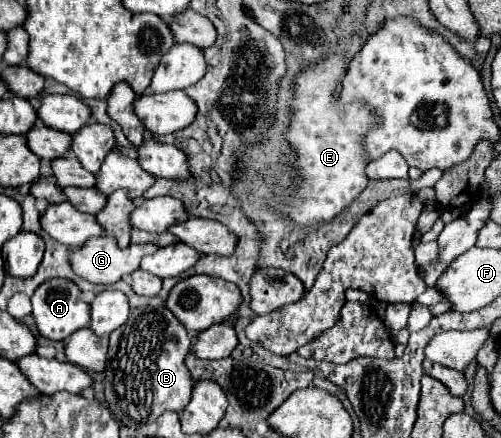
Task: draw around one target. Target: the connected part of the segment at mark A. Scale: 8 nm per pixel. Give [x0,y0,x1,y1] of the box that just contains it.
[33,278,89,340]

